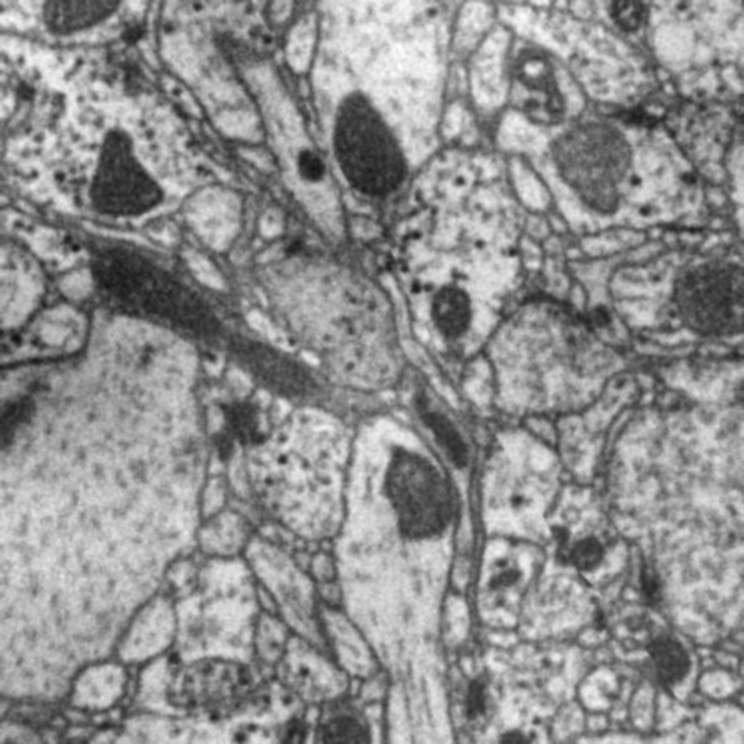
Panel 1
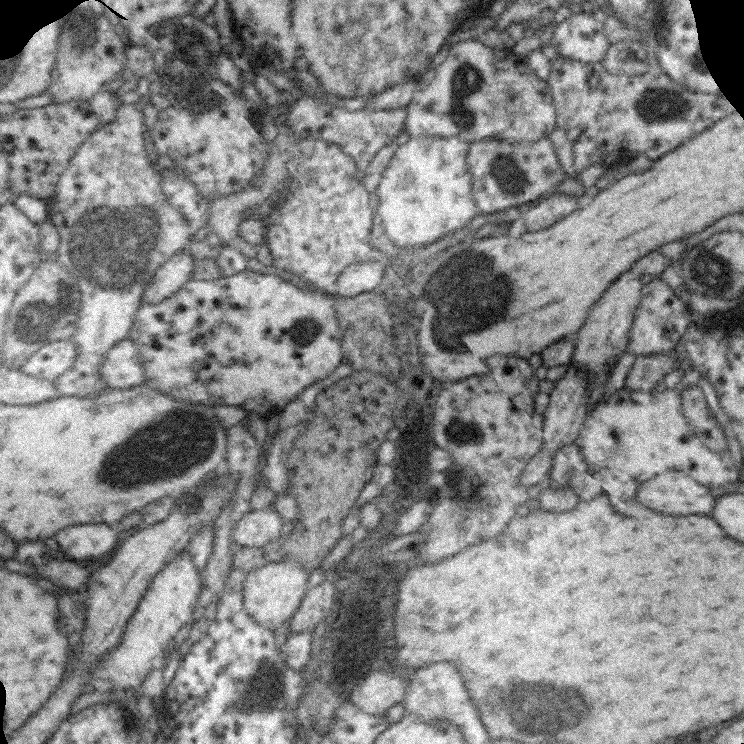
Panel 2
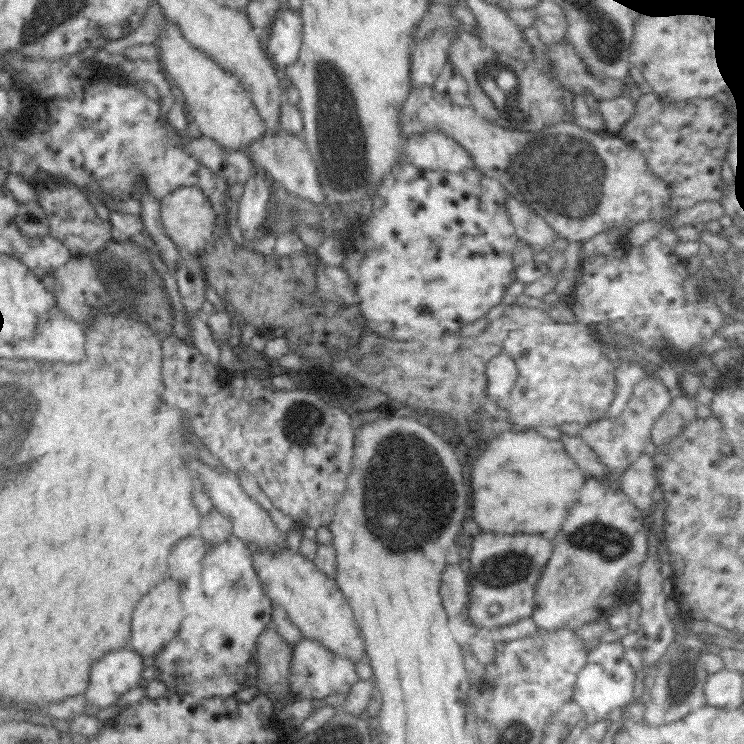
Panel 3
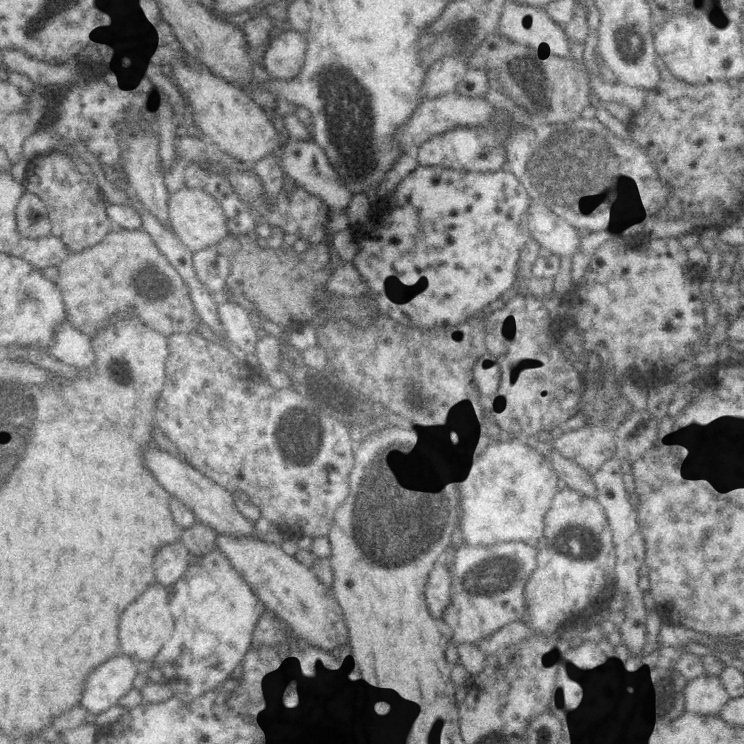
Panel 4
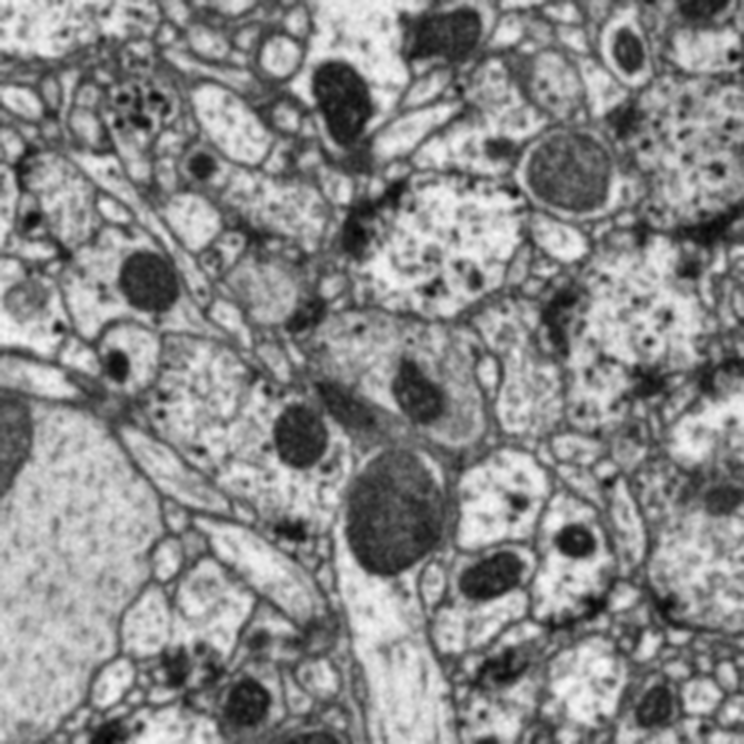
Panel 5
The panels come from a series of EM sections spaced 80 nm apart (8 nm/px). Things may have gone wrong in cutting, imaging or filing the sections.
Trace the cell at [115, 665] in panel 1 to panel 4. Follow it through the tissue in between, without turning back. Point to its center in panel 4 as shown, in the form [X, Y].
[109, 683]

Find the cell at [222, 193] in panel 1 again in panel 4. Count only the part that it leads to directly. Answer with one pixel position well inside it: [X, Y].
[199, 221]

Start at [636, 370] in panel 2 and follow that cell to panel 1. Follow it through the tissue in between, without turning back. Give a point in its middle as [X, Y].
[272, 634]

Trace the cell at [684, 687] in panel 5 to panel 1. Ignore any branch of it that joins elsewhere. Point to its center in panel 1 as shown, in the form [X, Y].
[719, 685]

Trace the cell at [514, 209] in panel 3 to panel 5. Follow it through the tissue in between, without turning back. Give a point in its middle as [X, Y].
[565, 243]

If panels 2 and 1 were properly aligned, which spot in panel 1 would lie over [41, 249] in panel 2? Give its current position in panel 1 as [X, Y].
[601, 95]

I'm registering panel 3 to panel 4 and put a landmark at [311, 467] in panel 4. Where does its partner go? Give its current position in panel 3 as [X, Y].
[315, 455]

